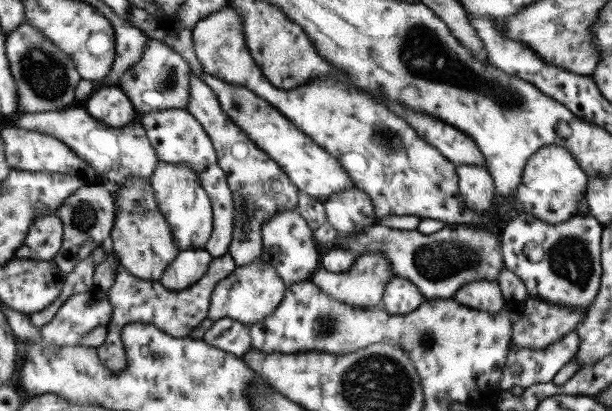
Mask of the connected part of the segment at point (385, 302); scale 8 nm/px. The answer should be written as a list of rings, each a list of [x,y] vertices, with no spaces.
[[[392,277],[384,288],[381,308],[391,315],[402,315],[415,310],[425,298],[405,278]]]

